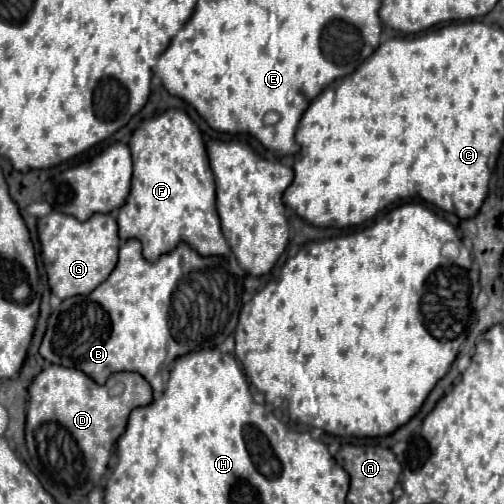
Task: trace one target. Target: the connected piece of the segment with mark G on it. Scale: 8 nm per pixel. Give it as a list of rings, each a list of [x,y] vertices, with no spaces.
[[[50,212],[38,220],[38,238],[42,244],[42,262],[50,290],[62,300],[78,294],[90,294],[116,266],[120,238],[116,218],[112,214],[94,214],[80,222],[68,214]]]

